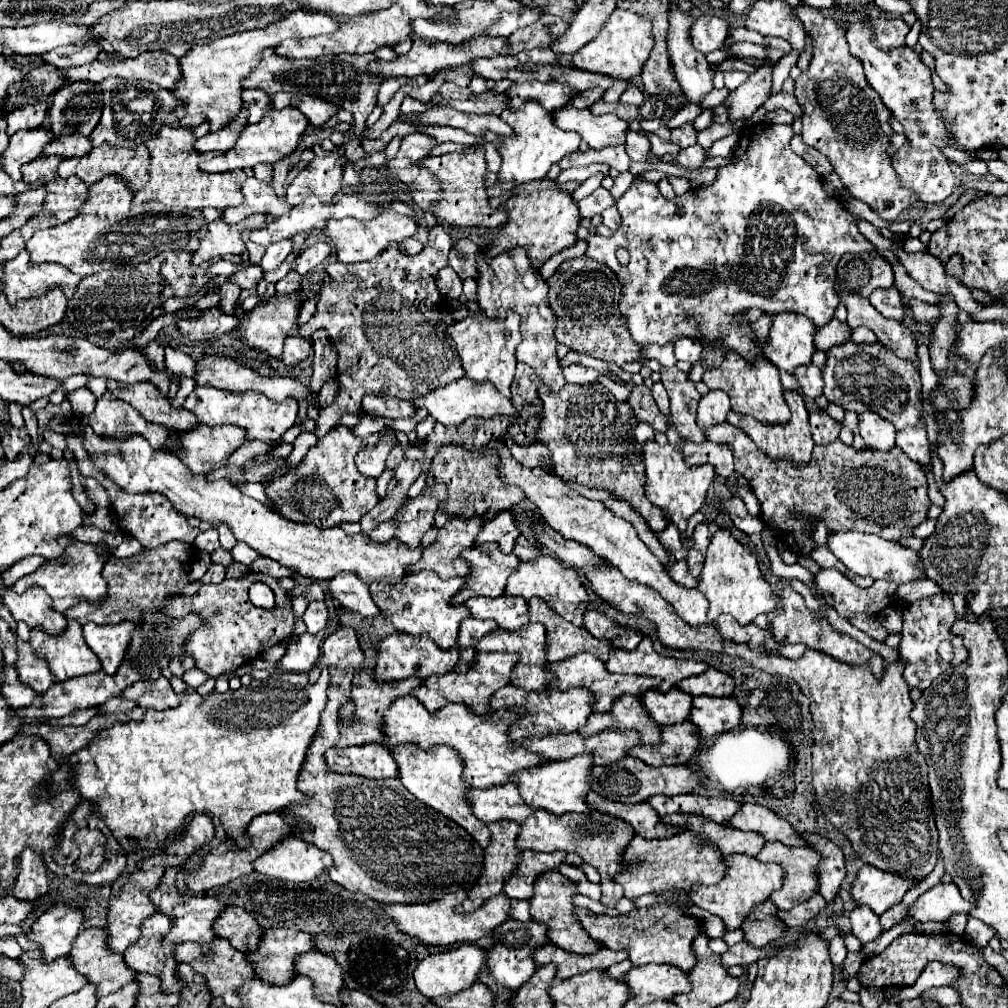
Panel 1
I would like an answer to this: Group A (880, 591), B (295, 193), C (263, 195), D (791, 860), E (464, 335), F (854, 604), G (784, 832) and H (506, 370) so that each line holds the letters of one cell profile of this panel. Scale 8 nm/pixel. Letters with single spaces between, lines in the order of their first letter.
A F
B
C
D
E H
G

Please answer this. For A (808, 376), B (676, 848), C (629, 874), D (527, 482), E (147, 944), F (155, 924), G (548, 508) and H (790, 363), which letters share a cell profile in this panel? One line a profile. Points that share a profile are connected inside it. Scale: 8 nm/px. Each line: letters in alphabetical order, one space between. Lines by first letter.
A
B C
D G
E F
H

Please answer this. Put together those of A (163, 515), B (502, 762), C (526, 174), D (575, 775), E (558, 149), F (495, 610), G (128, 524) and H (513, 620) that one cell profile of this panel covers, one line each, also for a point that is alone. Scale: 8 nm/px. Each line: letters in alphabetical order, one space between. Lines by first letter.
A G
B
C E
D
F H

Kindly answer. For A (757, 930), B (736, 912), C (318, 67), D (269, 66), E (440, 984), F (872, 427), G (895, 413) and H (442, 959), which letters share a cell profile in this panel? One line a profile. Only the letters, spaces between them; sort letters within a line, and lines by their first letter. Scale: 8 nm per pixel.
A
B
C D
E H
F
G

